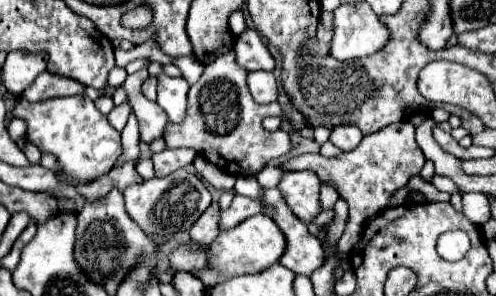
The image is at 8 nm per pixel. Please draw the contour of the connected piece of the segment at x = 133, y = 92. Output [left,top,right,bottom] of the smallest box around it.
[129,74,165,142]

